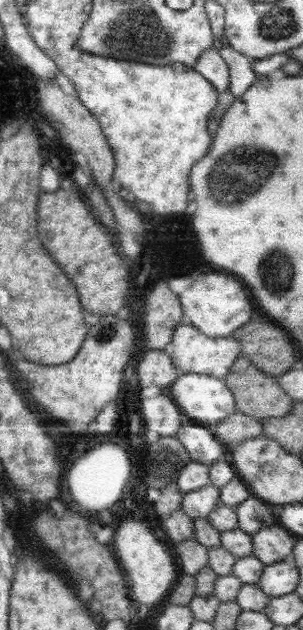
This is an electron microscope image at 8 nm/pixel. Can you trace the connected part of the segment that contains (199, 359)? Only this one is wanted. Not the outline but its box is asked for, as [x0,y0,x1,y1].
[169,321,242,379]

